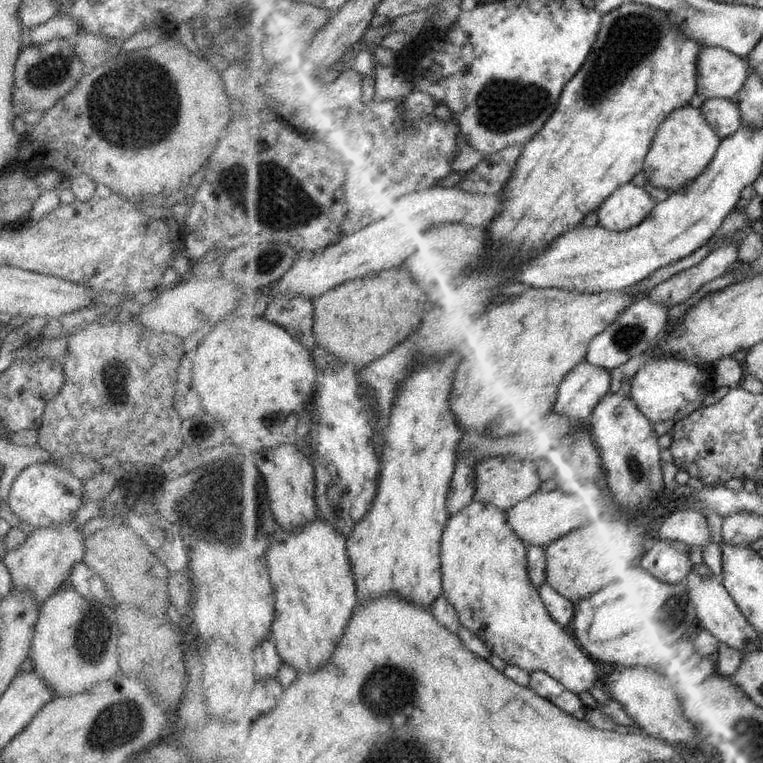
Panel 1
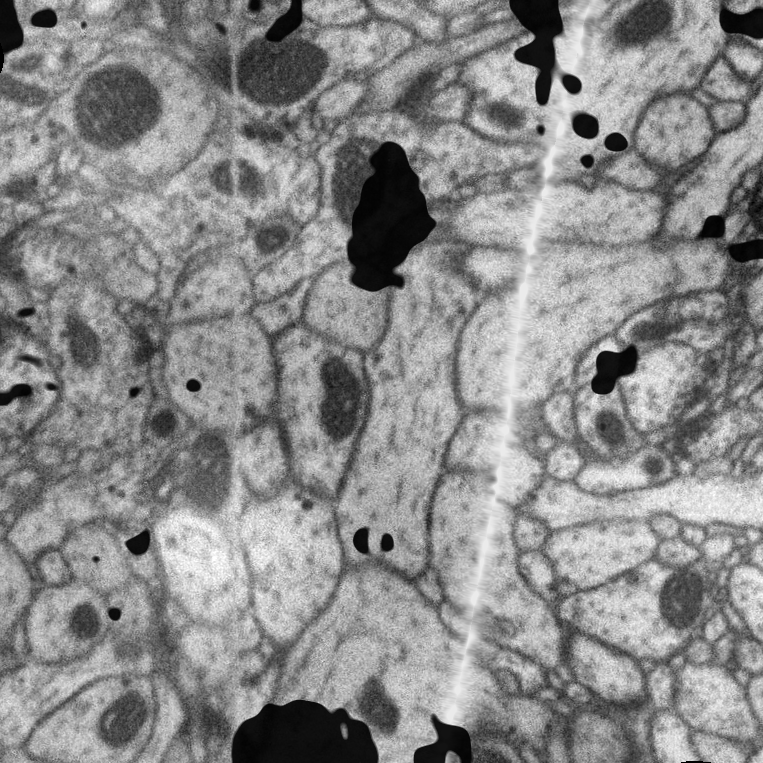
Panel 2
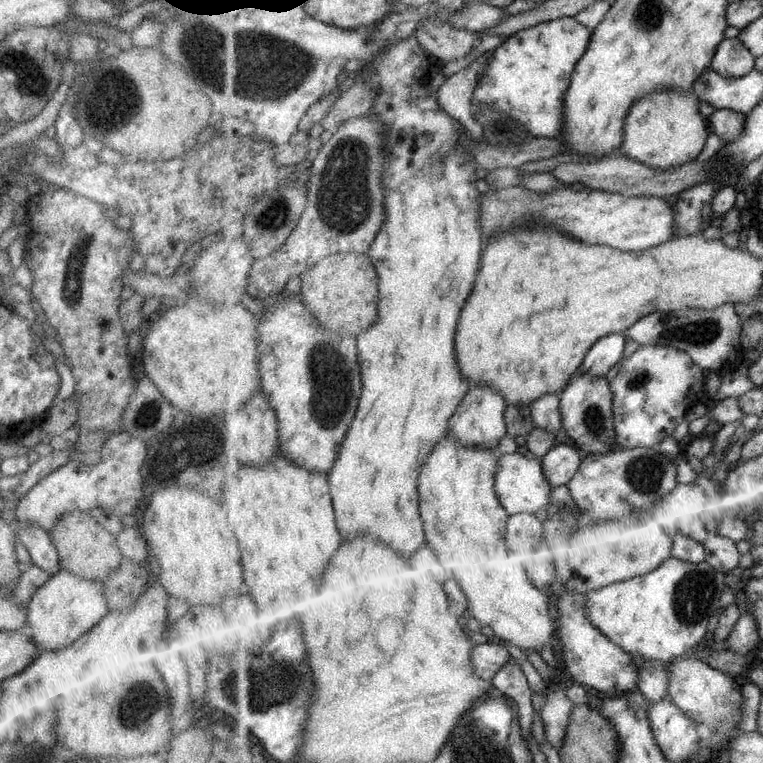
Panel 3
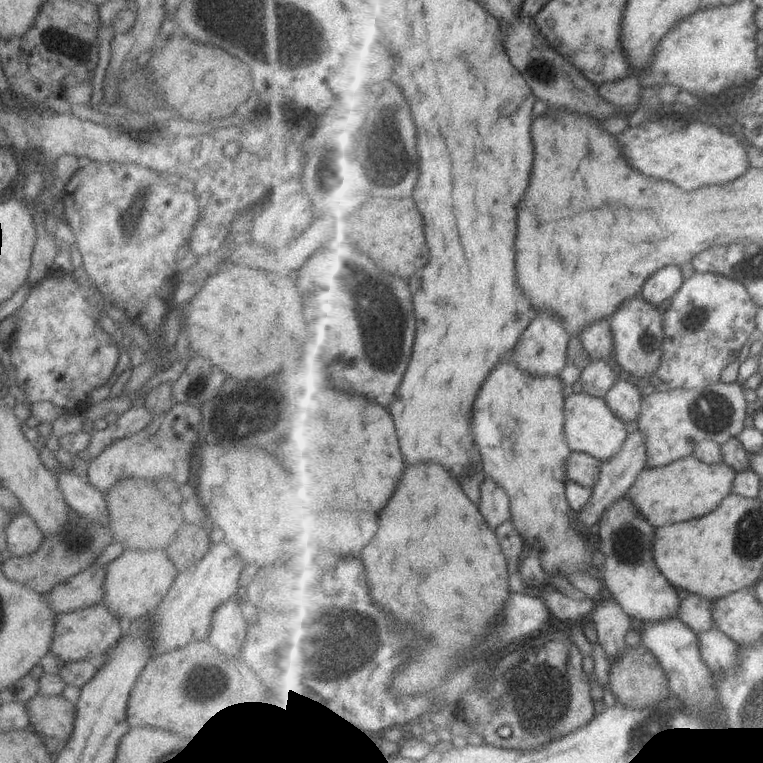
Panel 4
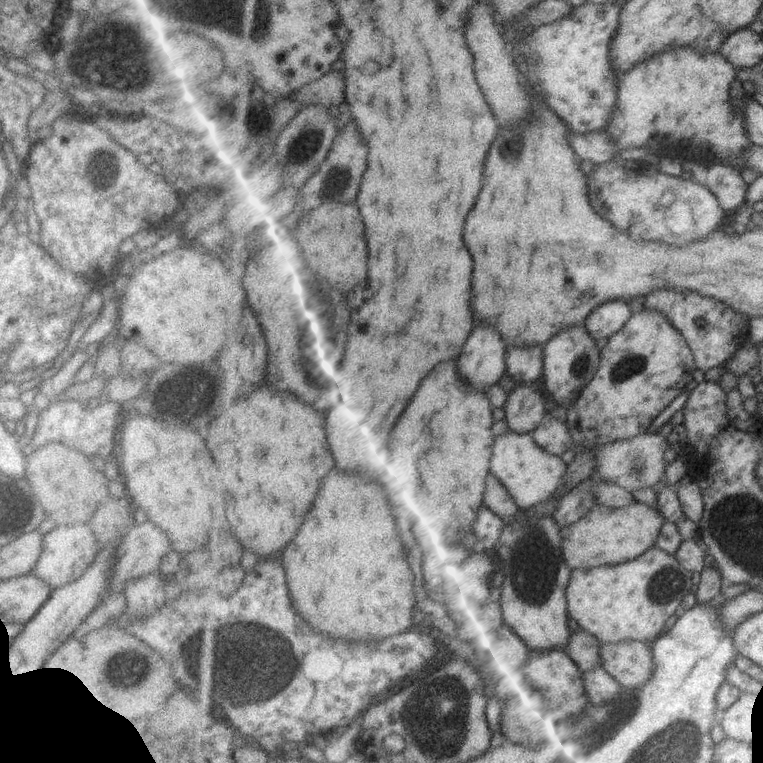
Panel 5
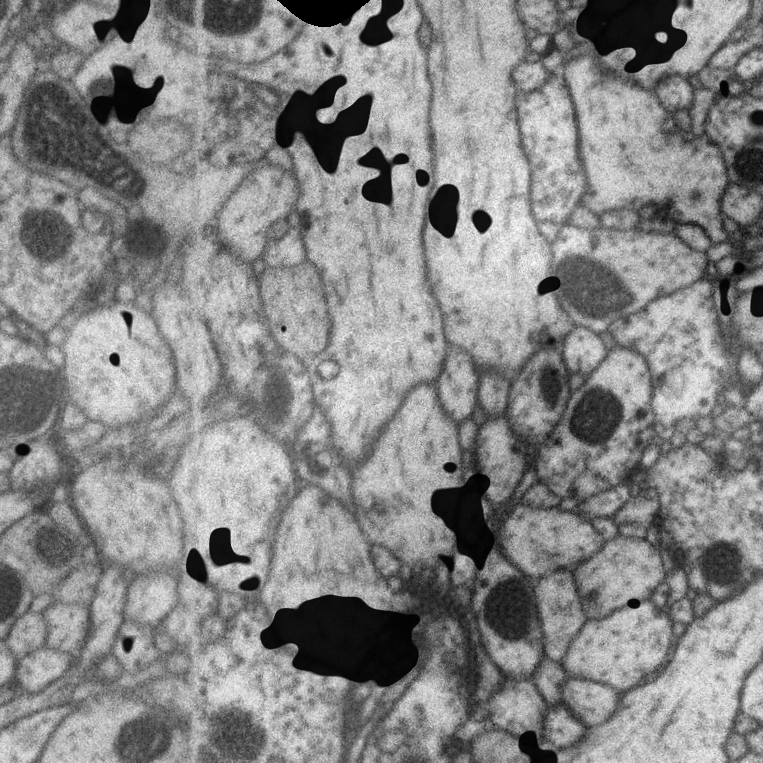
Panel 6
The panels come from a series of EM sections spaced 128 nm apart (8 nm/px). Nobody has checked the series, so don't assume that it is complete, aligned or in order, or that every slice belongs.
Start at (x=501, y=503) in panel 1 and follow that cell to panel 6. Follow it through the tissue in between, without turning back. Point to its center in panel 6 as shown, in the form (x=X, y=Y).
(x=540, y=541)

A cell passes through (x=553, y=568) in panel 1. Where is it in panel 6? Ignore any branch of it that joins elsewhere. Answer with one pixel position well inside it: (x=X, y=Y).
(x=628, y=571)

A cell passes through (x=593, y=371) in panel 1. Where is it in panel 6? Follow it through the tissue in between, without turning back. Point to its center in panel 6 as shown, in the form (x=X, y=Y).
(x=584, y=352)

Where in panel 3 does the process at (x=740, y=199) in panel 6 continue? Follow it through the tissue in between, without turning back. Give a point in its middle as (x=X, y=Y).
(x=728, y=125)

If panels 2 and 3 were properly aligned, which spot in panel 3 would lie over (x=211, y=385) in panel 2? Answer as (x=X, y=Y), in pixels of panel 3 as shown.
(x=206, y=381)

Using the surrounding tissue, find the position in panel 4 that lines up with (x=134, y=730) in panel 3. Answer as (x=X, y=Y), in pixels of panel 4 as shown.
(x=192, y=710)

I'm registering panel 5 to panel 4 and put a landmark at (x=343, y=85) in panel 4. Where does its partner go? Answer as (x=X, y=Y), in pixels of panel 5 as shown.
(x=308, y=78)

